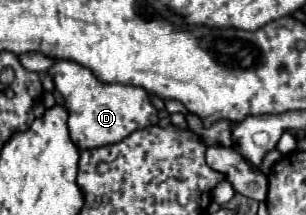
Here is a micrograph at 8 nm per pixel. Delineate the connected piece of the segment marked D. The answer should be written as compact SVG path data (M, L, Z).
M57 60L49 74L57 92L65 98L65 108L69 112L69 134L81 150L121 142L131 132L157 124L157 110L153 108L145 88L131 84L105 84L97 80L89 68L71 60Z

